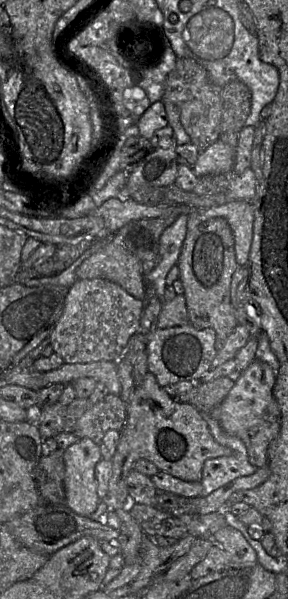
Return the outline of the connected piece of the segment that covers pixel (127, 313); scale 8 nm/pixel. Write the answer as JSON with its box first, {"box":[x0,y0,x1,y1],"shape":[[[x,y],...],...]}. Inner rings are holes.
{"box":[50,278,144,364],"shape":[[[102,278],[77,279],[69,288],[63,314],[50,337],[50,345],[67,364],[97,361],[118,361],[124,354],[130,337],[139,327],[144,302],[134,298],[118,284]]]}

